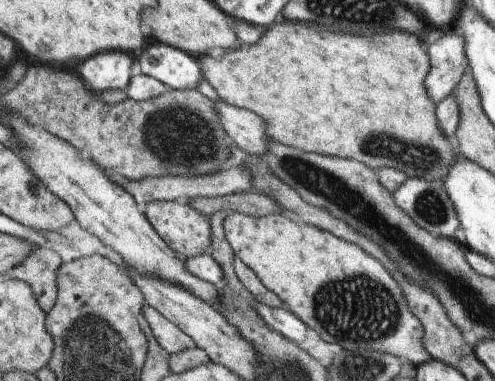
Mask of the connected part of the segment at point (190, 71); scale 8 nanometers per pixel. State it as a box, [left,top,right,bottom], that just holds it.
[134,44,202,90]

